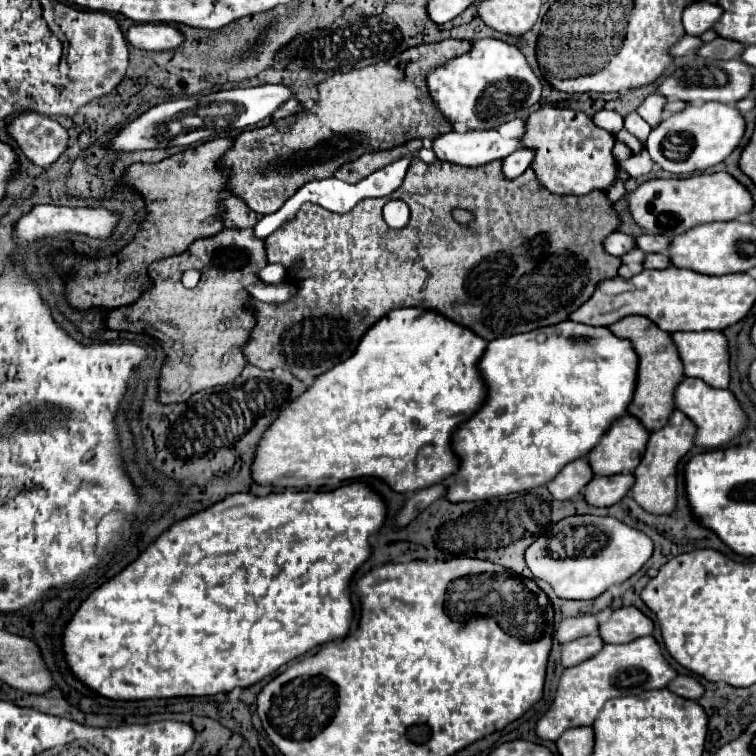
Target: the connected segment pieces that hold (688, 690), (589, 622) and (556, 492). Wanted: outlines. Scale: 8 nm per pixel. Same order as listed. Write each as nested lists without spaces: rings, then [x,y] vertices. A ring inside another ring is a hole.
[[[678,675],[668,685],[668,689],[674,691],[676,695],[680,695],[680,697],[686,697],[686,699],[700,699],[702,693],[704,693],[704,685],[690,675]]]
[[[578,615],[564,619],[558,629],[556,629],[556,639],[560,643],[568,643],[572,639],[584,637],[584,635],[594,635],[598,633],[598,619],[596,615]]]
[[[576,459],[572,463],[568,463],[550,483],[548,489],[552,493],[554,499],[572,499],[574,495],[582,493],[586,489],[586,485],[590,483],[590,479],[594,477],[594,471],[588,463],[588,459]]]

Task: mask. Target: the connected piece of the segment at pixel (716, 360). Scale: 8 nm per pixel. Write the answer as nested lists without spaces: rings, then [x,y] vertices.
[[[682,331],[672,337],[686,377],[700,377],[718,389],[730,385],[730,351],[722,331]]]

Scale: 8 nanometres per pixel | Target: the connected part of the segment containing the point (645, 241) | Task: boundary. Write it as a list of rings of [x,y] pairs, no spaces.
[[[640,235],[636,239],[636,245],[644,251],[644,253],[668,253],[670,249],[670,237],[666,235]]]

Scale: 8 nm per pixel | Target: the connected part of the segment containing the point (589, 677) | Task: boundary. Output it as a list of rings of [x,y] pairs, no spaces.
[[[652,635],[640,637],[624,645],[604,645],[598,655],[562,673],[556,699],[548,713],[538,721],[536,733],[542,739],[556,741],[566,729],[592,725],[598,717],[598,711],[608,699],[622,695],[638,695],[652,689],[664,689],[676,675],[676,669],[662,655],[662,649]]]

